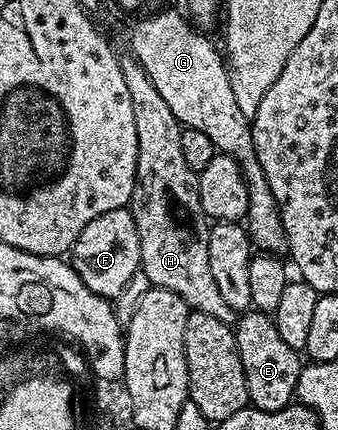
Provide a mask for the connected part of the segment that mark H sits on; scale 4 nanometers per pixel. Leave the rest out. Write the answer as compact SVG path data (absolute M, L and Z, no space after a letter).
M125 50L118 55L125 88L133 105L133 122L138 138L137 172L129 209L141 244L140 269L152 287L171 291L184 300L188 309L205 312L232 327L238 322L239 314L222 299L213 281L207 248L209 226L200 208L198 173L188 167L182 155L183 128L134 53Z

